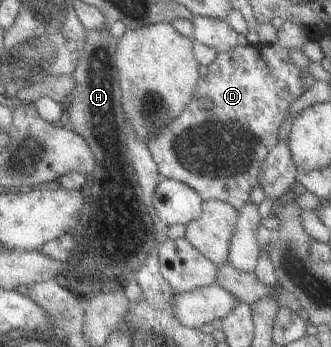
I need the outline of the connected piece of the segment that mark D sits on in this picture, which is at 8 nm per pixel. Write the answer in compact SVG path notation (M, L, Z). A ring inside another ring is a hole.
M283 21L277 30L277 38L275 38L273 44L261 45L257 42L252 42L247 45L239 45L237 43L236 46L233 46L230 50L217 53L215 60L208 66L202 68L201 76L194 89L194 98L181 110L181 113L175 119L172 119L163 129L156 131L153 139L145 142L146 148L155 164L159 176L164 179L172 179L181 182L184 186L189 186L189 188L201 198L202 202L208 199L216 199L225 202L235 211L239 211L248 202L249 193L252 188L258 184L256 177L258 176L261 162L266 158L268 151L278 142L277 129L284 117L287 116L289 105L307 90L306 86L303 84L303 80L301 80L302 74L300 73L300 69L290 61L288 56L289 50L298 50L303 47L303 44L307 41L306 36L306 30L302 26ZM202 98L211 100L210 111L199 110L198 103Z

